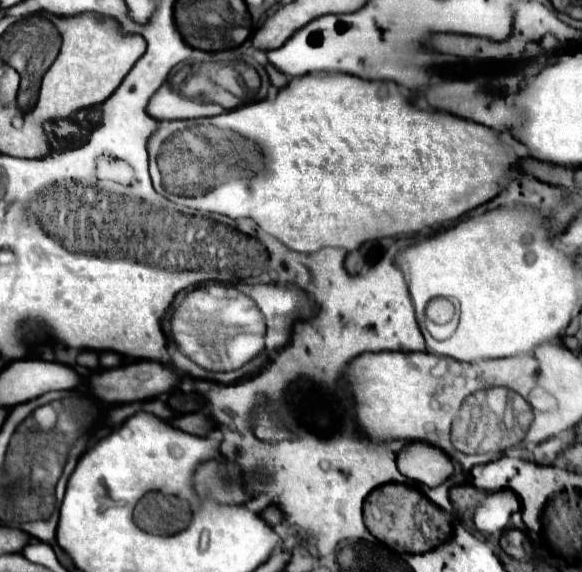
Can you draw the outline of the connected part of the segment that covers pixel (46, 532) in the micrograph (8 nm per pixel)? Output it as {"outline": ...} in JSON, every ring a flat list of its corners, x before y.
{"outline":[[55,510,49,520,39,520,39,522,23,524,23,530,29,532,31,536,39,538,41,542,53,542,55,528,57,528,57,518,59,518,59,510]]}

